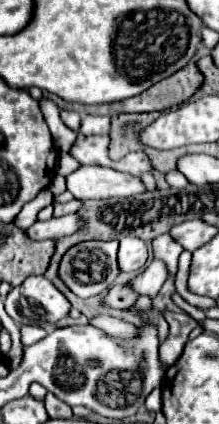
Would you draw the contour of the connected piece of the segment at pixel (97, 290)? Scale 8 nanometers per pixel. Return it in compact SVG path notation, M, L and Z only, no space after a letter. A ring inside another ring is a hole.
M91 240L91 242L81 242L77 246L73 246L61 260L59 266L59 276L61 280L69 286L69 290L77 296L97 296L97 294L105 294L107 288L117 280L119 276L119 264L117 264L117 248L119 242L111 240L111 242L99 242L99 240Z

